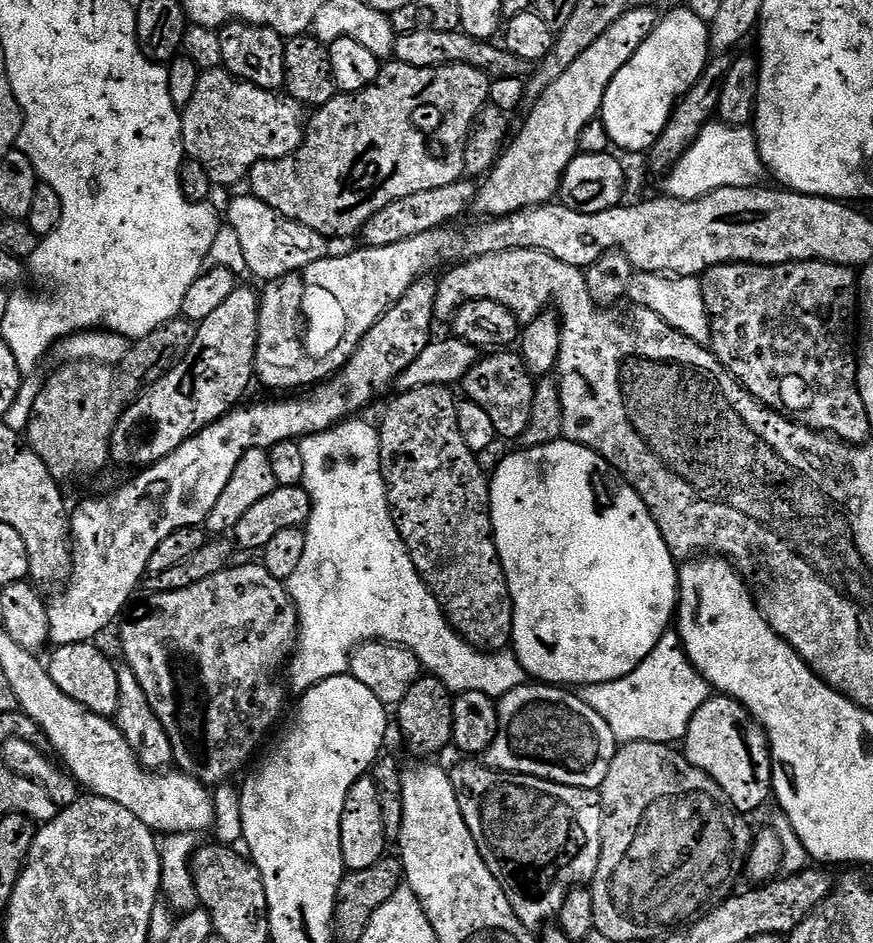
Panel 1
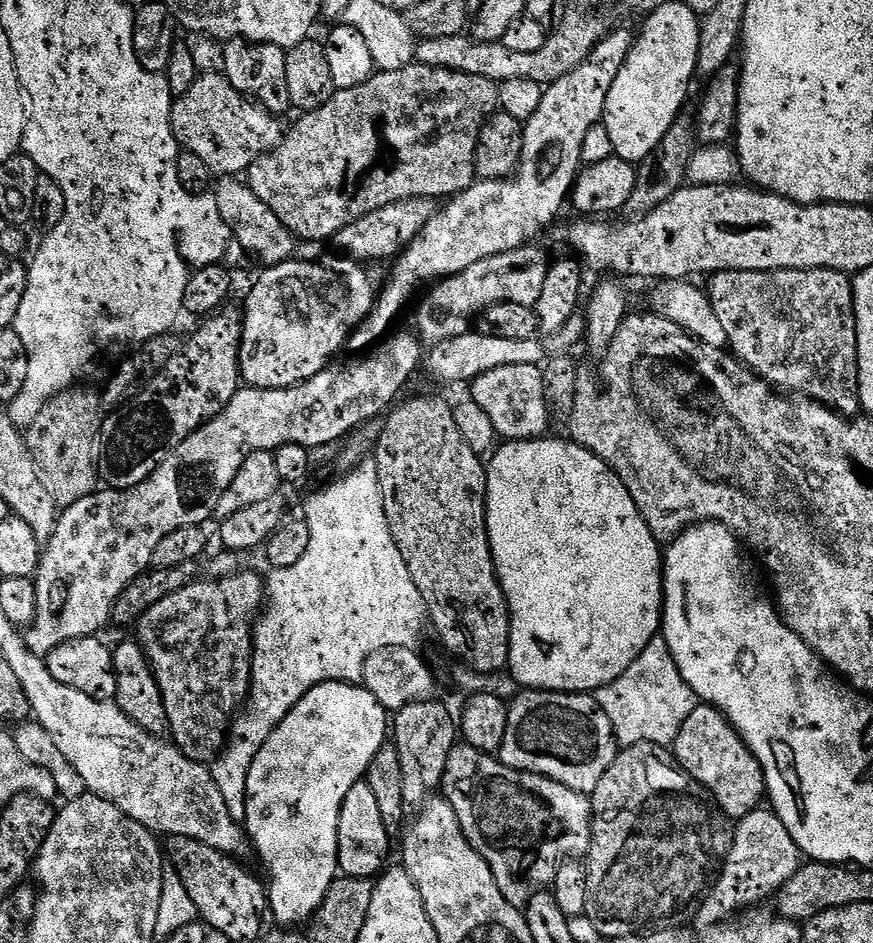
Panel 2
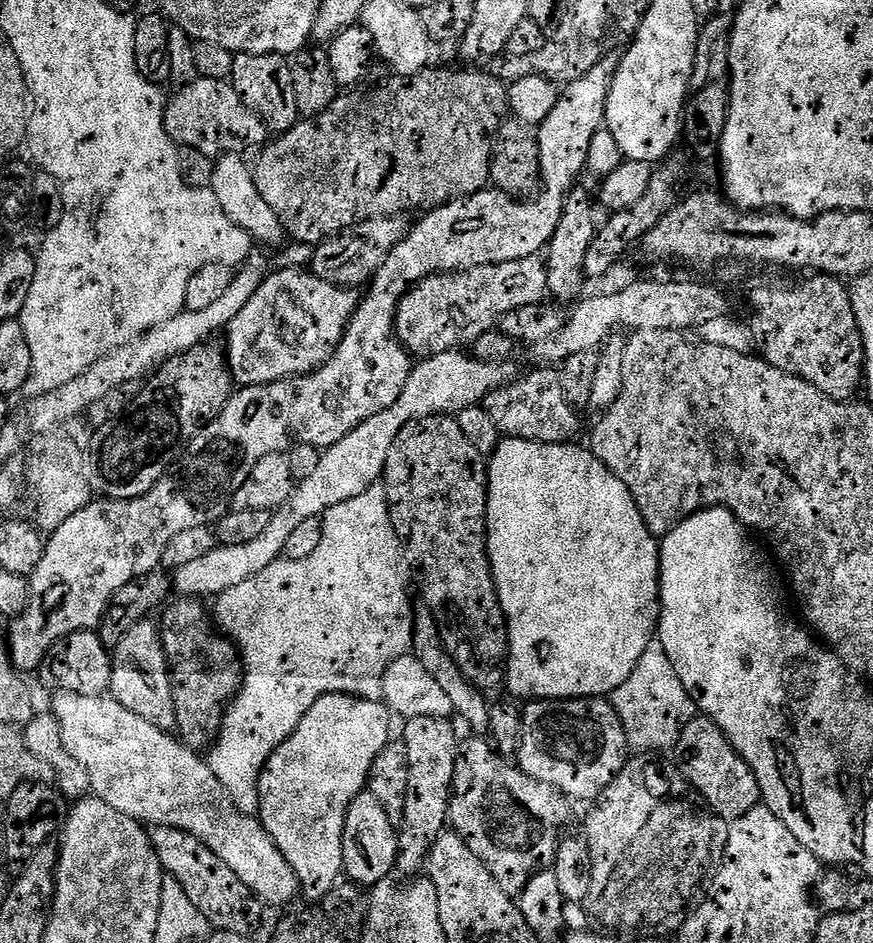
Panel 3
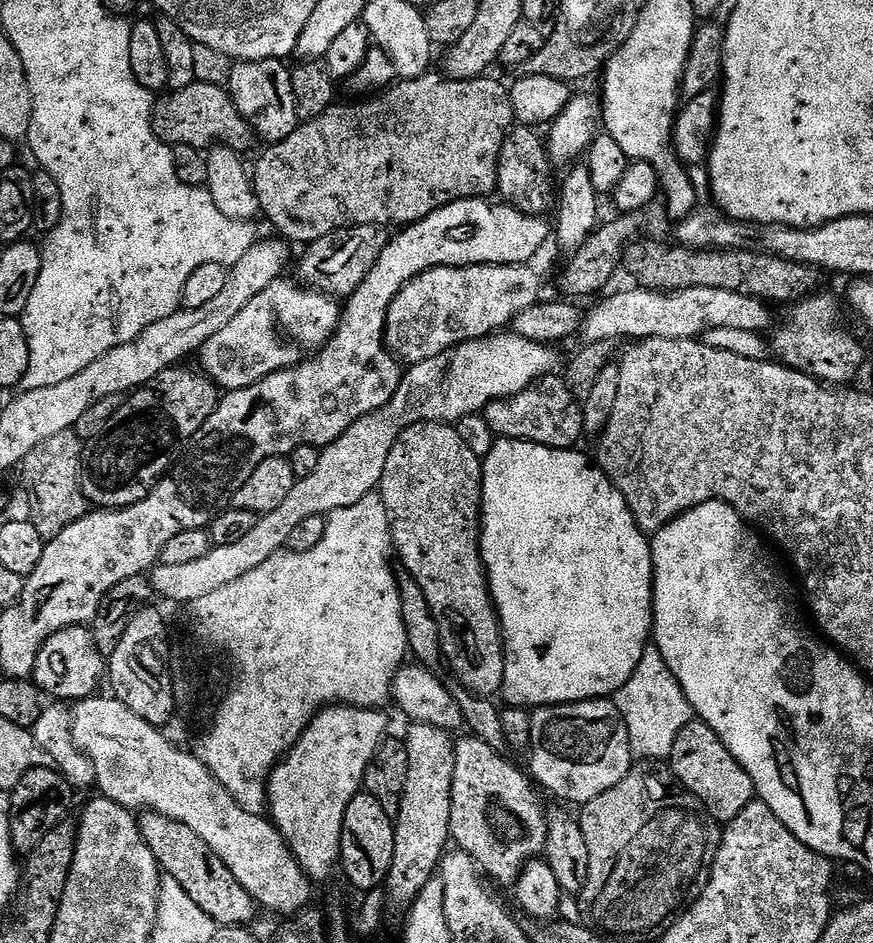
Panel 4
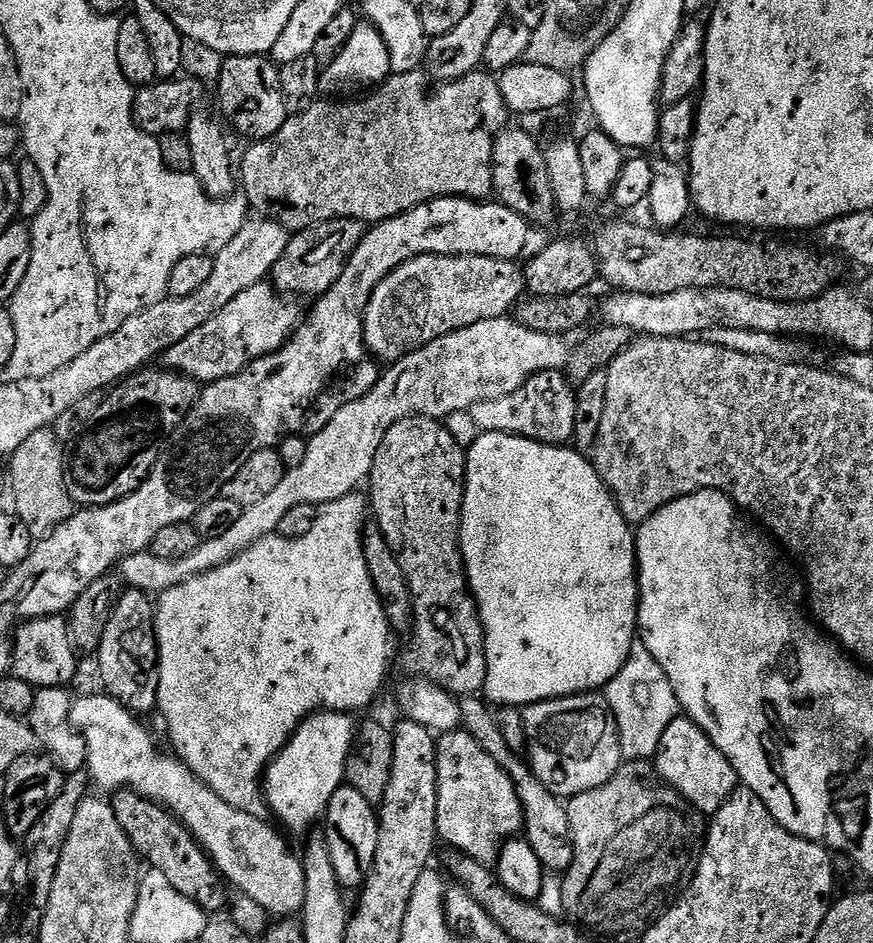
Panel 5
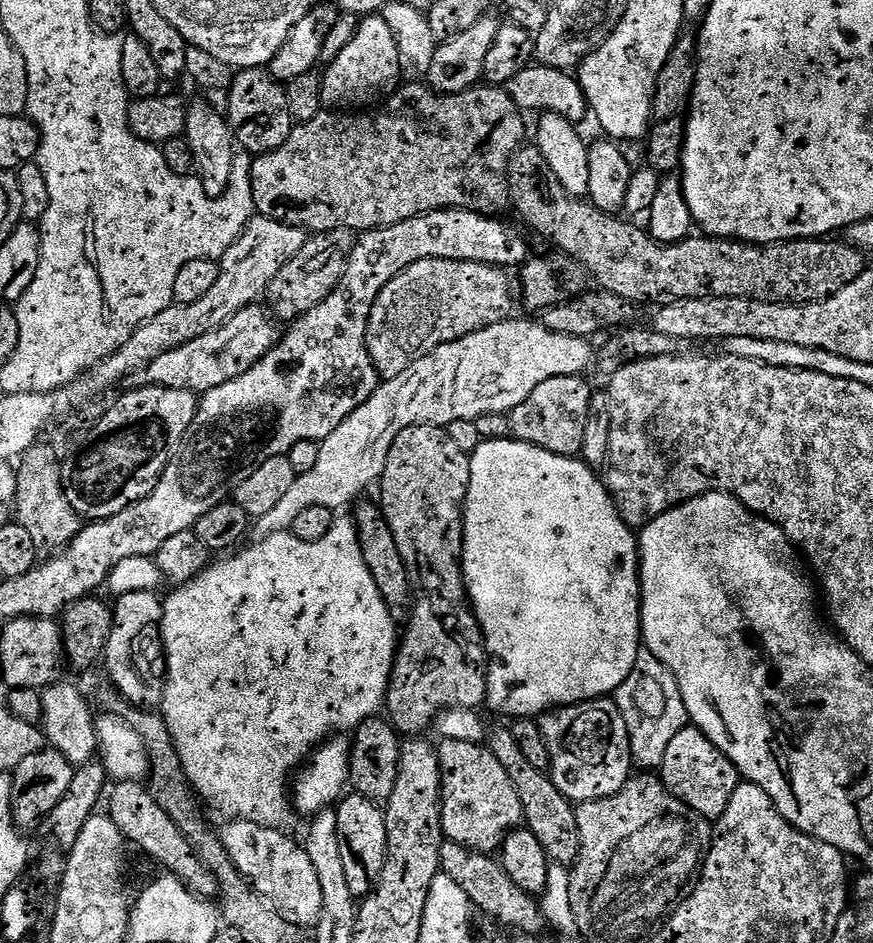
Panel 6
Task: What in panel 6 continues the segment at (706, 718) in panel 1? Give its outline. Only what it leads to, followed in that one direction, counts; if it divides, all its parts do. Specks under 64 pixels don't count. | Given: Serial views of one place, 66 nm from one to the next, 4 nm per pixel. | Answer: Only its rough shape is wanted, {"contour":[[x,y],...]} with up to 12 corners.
{"contour":[[694,726],[666,746],[658,775],[713,822],[740,771]]}

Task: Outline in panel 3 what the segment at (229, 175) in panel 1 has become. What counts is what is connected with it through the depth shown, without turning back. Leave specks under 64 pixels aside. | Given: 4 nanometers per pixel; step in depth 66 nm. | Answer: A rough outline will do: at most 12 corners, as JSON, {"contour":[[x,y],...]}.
{"contour":[[196,78],[164,106],[168,137],[219,158],[265,143],[227,79]]}

